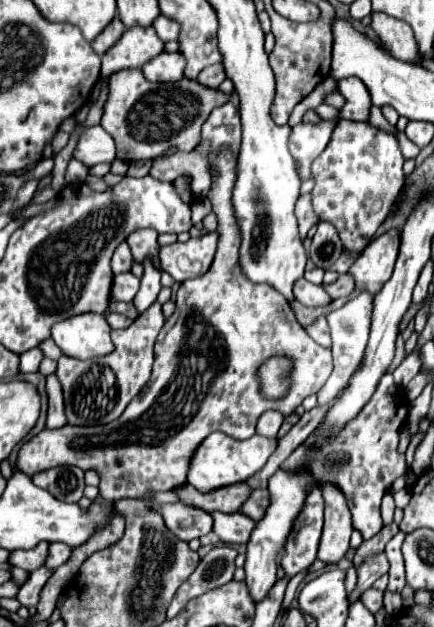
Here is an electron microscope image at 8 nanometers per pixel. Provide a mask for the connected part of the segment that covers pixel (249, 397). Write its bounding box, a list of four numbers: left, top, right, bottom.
[17,150,331,502]

